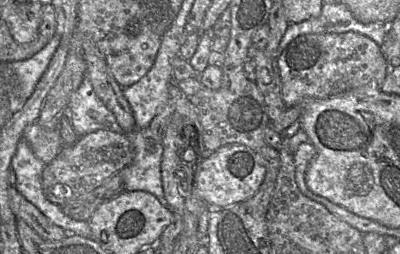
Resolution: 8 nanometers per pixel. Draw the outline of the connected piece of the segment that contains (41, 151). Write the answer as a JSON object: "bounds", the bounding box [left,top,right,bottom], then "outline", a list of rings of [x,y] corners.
{"bounds":[22,121,62,164],"outline":[[[36,121],[24,130],[22,138],[29,143],[33,153],[44,164],[50,163],[62,148],[59,126],[49,130]]]}

